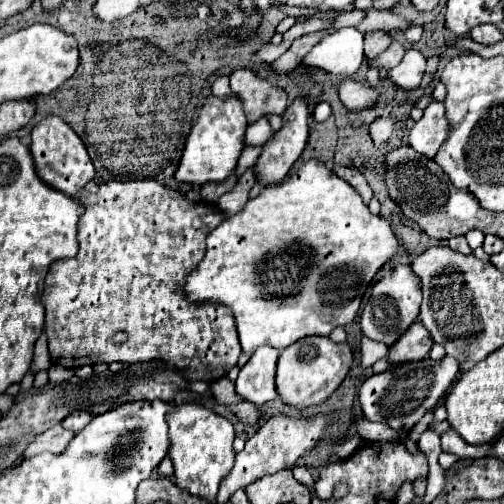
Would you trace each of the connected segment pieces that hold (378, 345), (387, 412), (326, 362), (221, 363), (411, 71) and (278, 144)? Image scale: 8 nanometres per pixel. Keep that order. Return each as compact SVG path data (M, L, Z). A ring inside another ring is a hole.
M362 335L360 351L362 351L362 367L372 367L378 359L382 359L382 357L388 355L388 347L386 347L386 343L368 339L366 335Z
M446 355L442 361L426 357L420 361L392 365L382 373L370 375L362 383L358 397L364 417L374 423L386 423L398 433L408 433L426 415L426 411L434 409L440 403L440 399L446 395L446 391L458 379L458 375L460 375L458 361L450 355Z
M306 337L286 347L278 359L276 389L284 403L304 409L326 401L344 381L352 365L352 349L348 343L334 343L330 337Z
M152 179L108 181L82 197L84 215L78 221L78 253L70 259L54 261L44 285L42 303L46 307L46 335L50 359L62 367L82 367L92 363L136 363L162 359L182 369L194 381L216 381L226 377L236 365L242 349L236 335L232 311L222 303L188 303L180 281L192 273L206 253L206 235L224 215L214 203L188 203L186 197ZM124 331L128 341L116 345L114 335Z
M408 49L404 53L402 61L396 67L388 69L386 79L392 81L398 89L404 89L404 91L418 89L422 75L424 75L424 69L426 69L424 55L418 49Z
M296 97L288 109L282 113L282 127L272 135L270 141L264 143L264 149L262 149L262 155L258 157L258 163L254 165L254 171L256 171L256 177L260 181L264 181L264 185L272 185L272 183L278 183L286 177L286 173L290 171L290 167L296 163L296 159L302 155L304 147L306 147L306 141L308 141L308 133L310 133L310 125L308 125L308 119L310 119L310 105L306 103L304 97Z

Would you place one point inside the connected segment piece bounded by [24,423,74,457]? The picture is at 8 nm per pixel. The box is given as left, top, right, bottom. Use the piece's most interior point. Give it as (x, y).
(54, 440)

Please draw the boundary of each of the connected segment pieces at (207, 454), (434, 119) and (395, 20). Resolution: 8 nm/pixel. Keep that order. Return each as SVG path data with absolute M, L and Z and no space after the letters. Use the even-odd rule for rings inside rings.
M172 403L172 409L166 415L166 421L170 427L168 457L172 459L172 465L174 465L176 485L182 489L188 489L196 497L202 497L214 503L218 485L222 477L228 475L234 463L232 443L234 443L236 433L234 433L232 423L226 417L196 403L182 403L182 405Z
M432 101L424 109L424 115L410 129L408 141L418 153L434 157L446 135L448 135L448 121L444 119L444 103Z
M368 9L366 11L366 19L358 25L358 29L362 33L372 33L372 31L390 31L390 29L406 29L408 23L398 17L392 15L390 11L376 11L376 9Z

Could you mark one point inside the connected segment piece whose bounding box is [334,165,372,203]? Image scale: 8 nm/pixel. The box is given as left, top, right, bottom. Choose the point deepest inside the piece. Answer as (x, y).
(353, 176)

